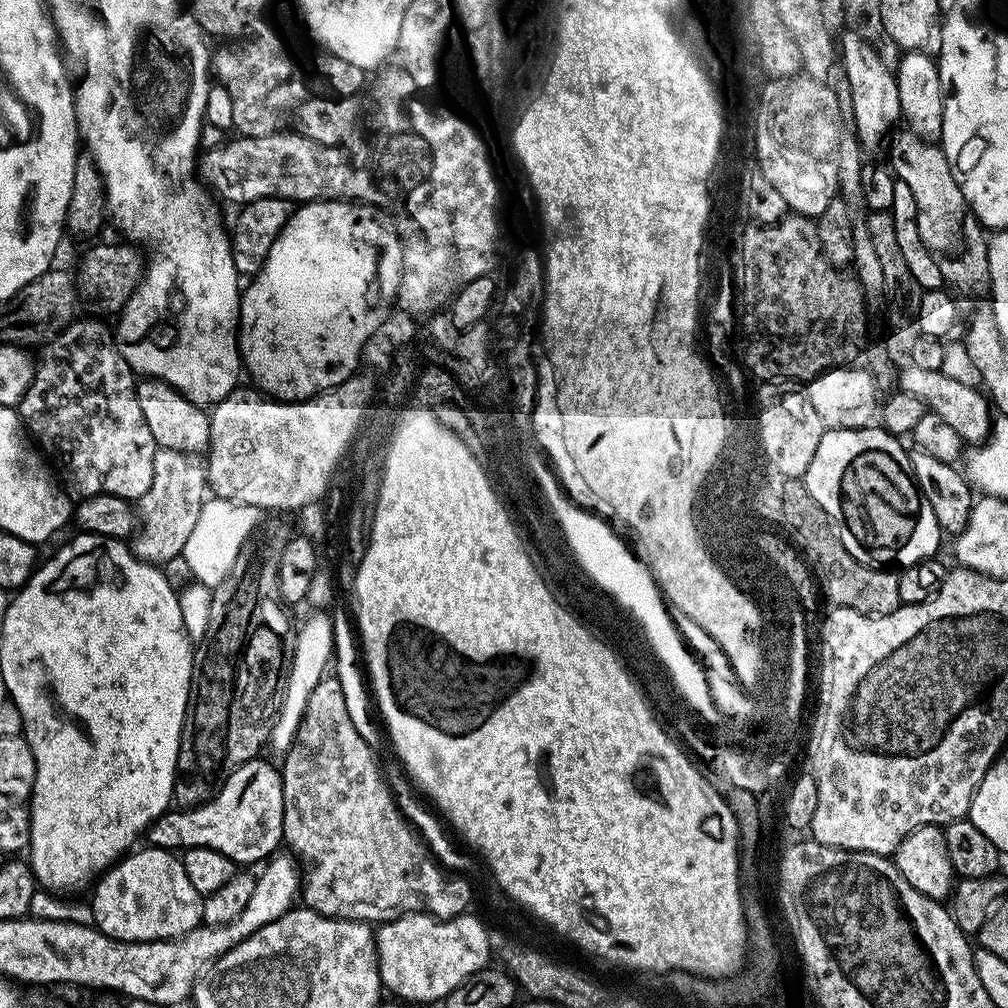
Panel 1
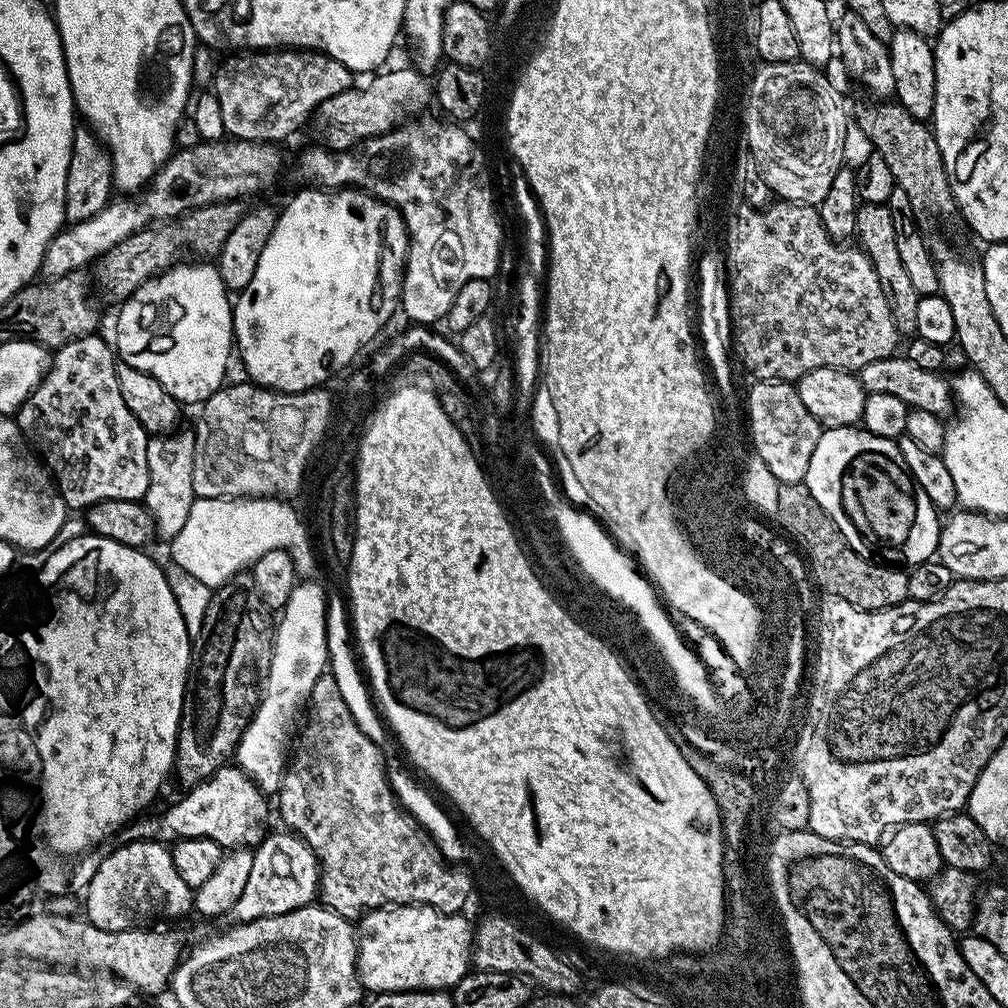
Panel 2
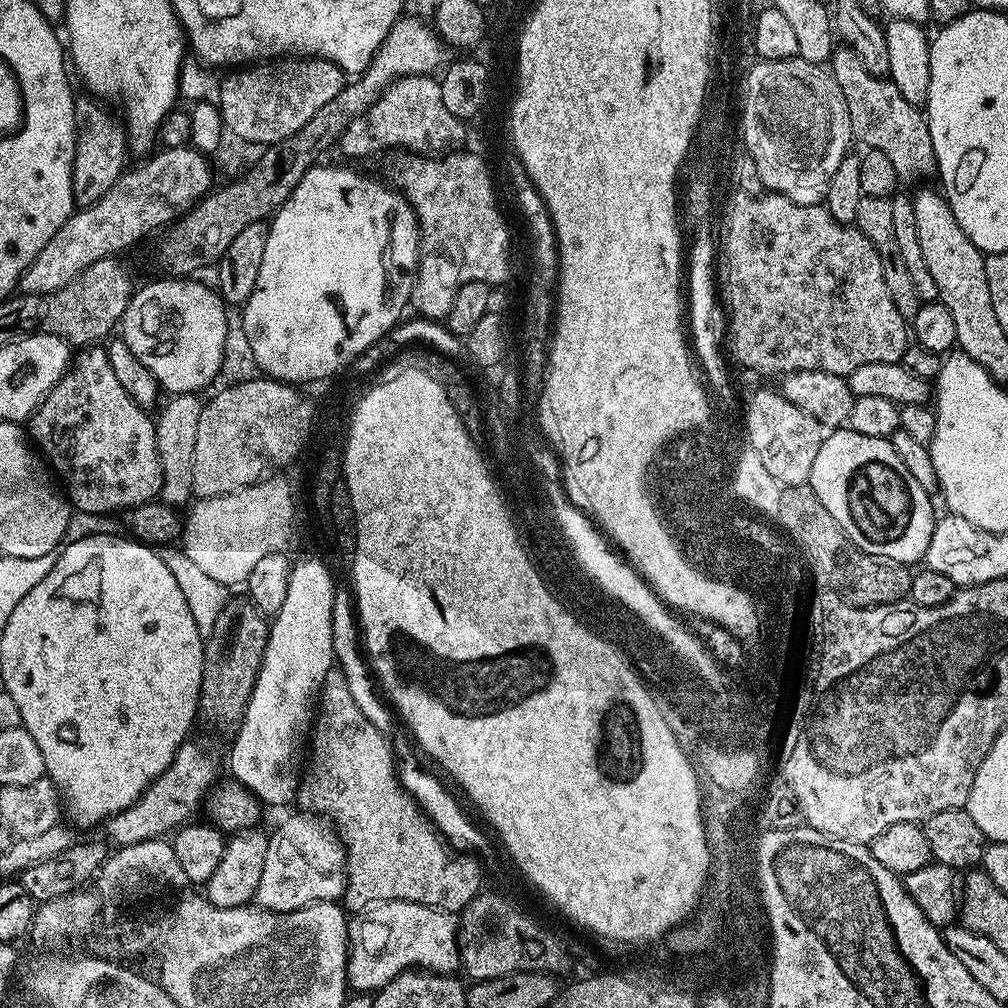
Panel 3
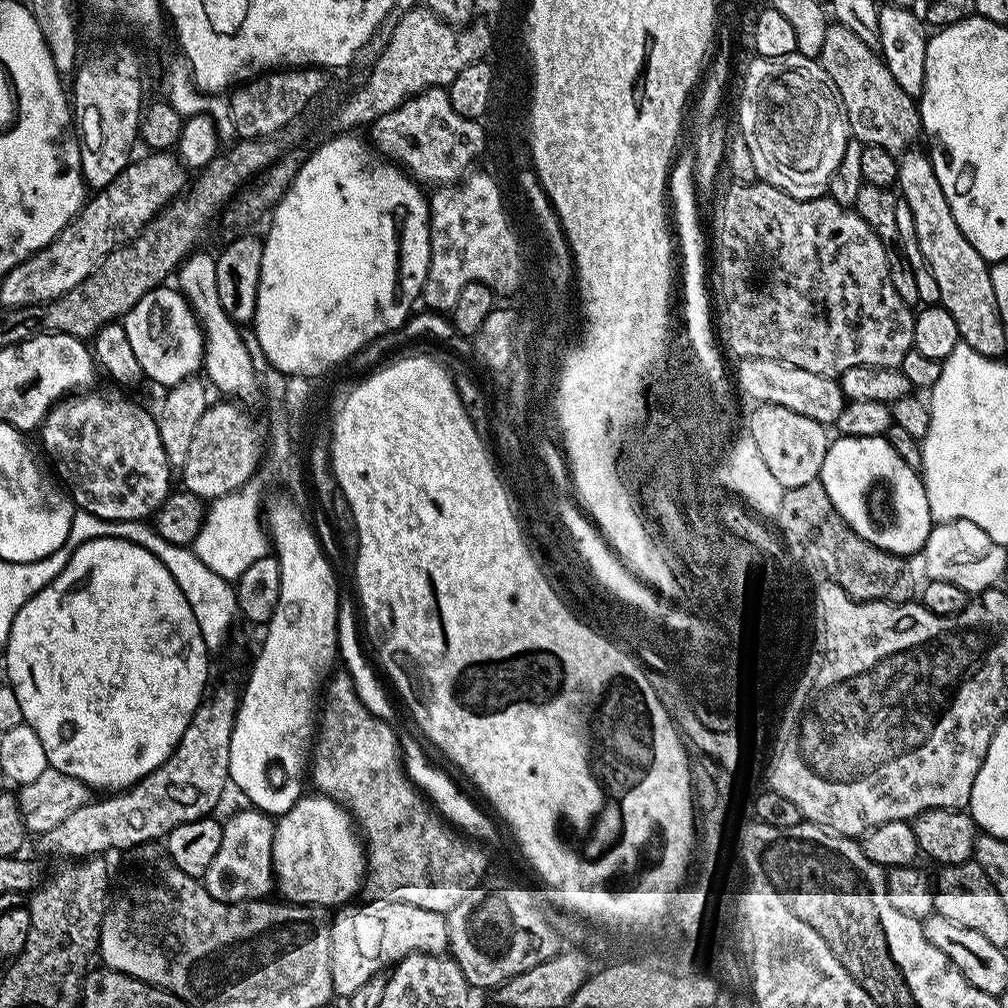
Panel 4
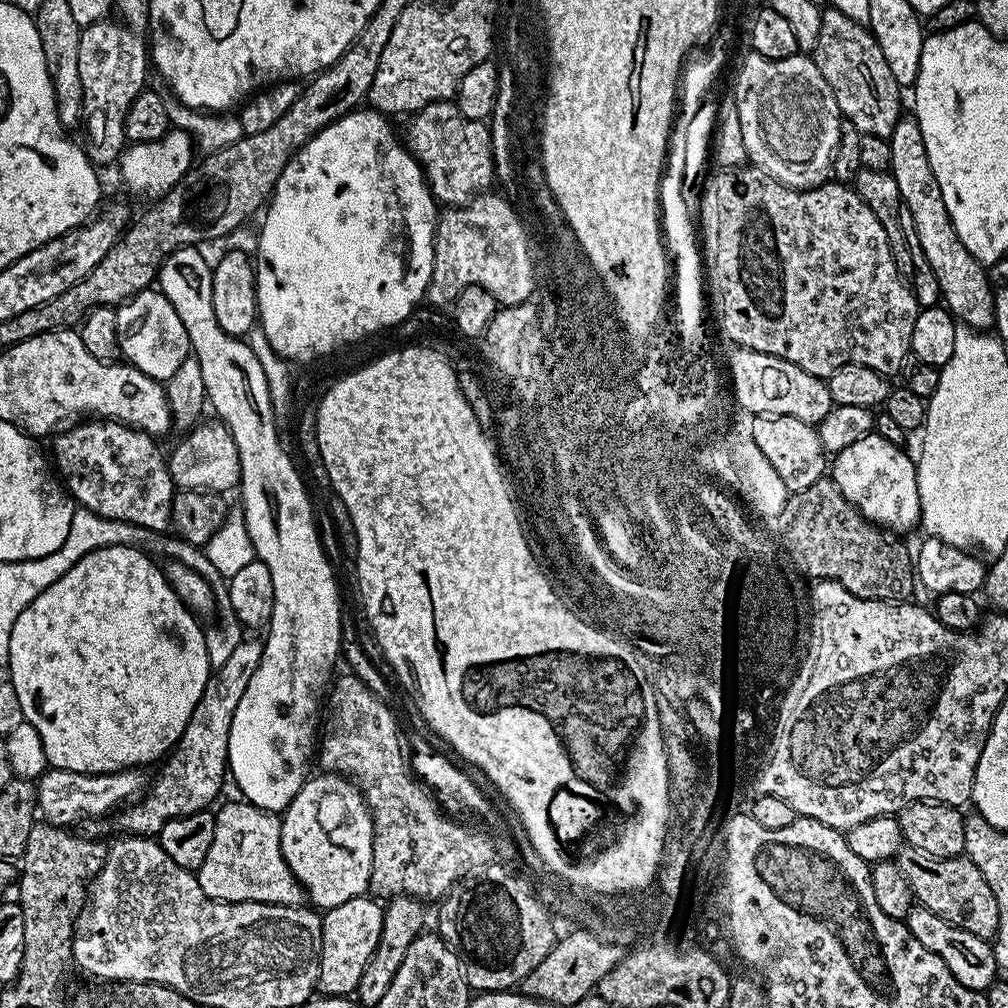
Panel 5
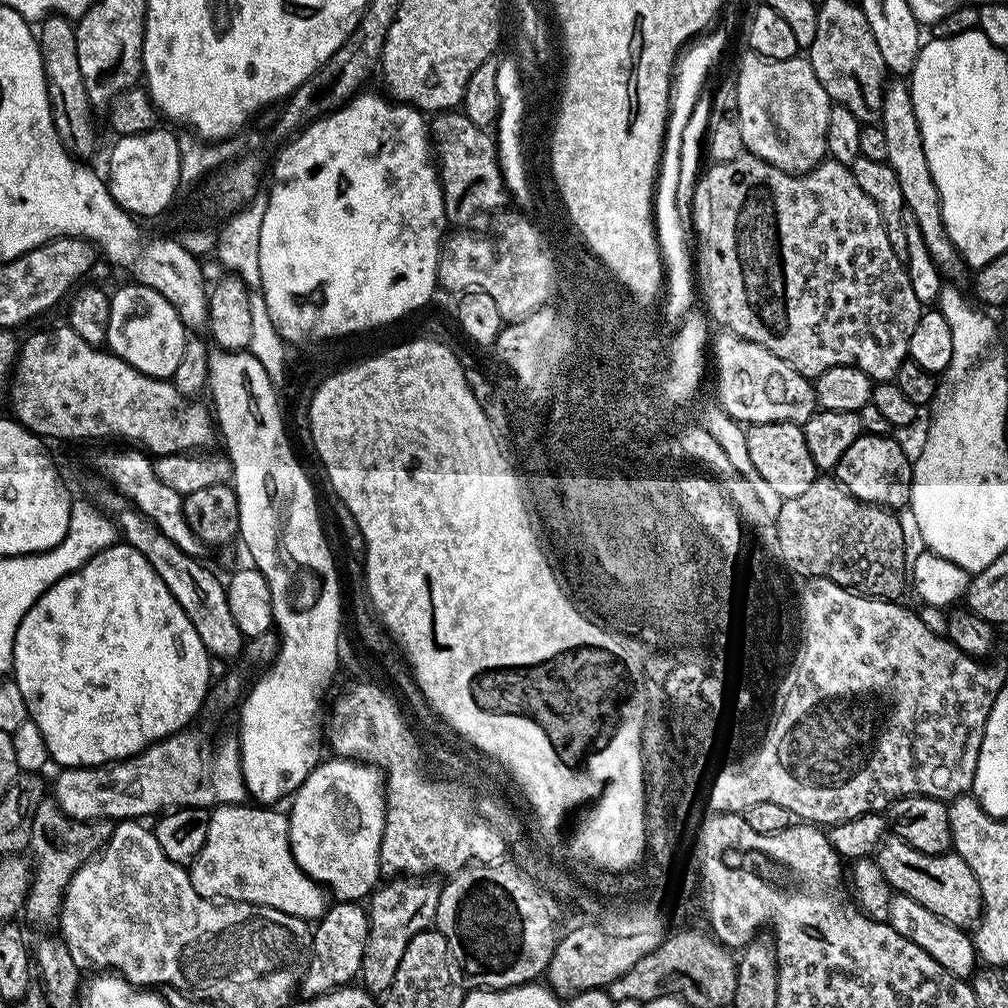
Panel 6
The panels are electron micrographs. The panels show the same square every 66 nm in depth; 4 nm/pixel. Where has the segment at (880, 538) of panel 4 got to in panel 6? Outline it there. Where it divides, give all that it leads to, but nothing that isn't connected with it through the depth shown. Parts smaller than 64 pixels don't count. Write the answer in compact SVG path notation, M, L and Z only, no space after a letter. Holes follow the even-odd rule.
M862 434L844 454L834 472L848 487L852 496L868 504L878 504L889 510L900 510L907 505L912 491L912 464L910 456L900 449L891 435L869 436Z

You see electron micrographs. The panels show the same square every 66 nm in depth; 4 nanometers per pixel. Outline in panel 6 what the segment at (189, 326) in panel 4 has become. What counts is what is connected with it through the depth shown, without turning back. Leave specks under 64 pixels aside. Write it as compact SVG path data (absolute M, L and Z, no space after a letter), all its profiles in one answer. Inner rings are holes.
M128 282L125 288L111 293L106 344L113 356L122 358L147 376L171 378L178 362L182 362L185 339L184 323L178 318L174 306L170 306L170 302L166 302L158 290Z

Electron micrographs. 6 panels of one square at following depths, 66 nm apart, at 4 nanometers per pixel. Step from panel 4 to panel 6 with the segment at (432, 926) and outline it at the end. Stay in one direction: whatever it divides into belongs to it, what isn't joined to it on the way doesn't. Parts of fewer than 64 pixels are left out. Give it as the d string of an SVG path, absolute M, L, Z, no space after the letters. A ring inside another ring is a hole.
M333 903L315 925L312 934L312 957L308 959L308 969L300 979L299 995L304 998L325 996L335 988L351 985L360 974L367 932L368 913L359 903Z

